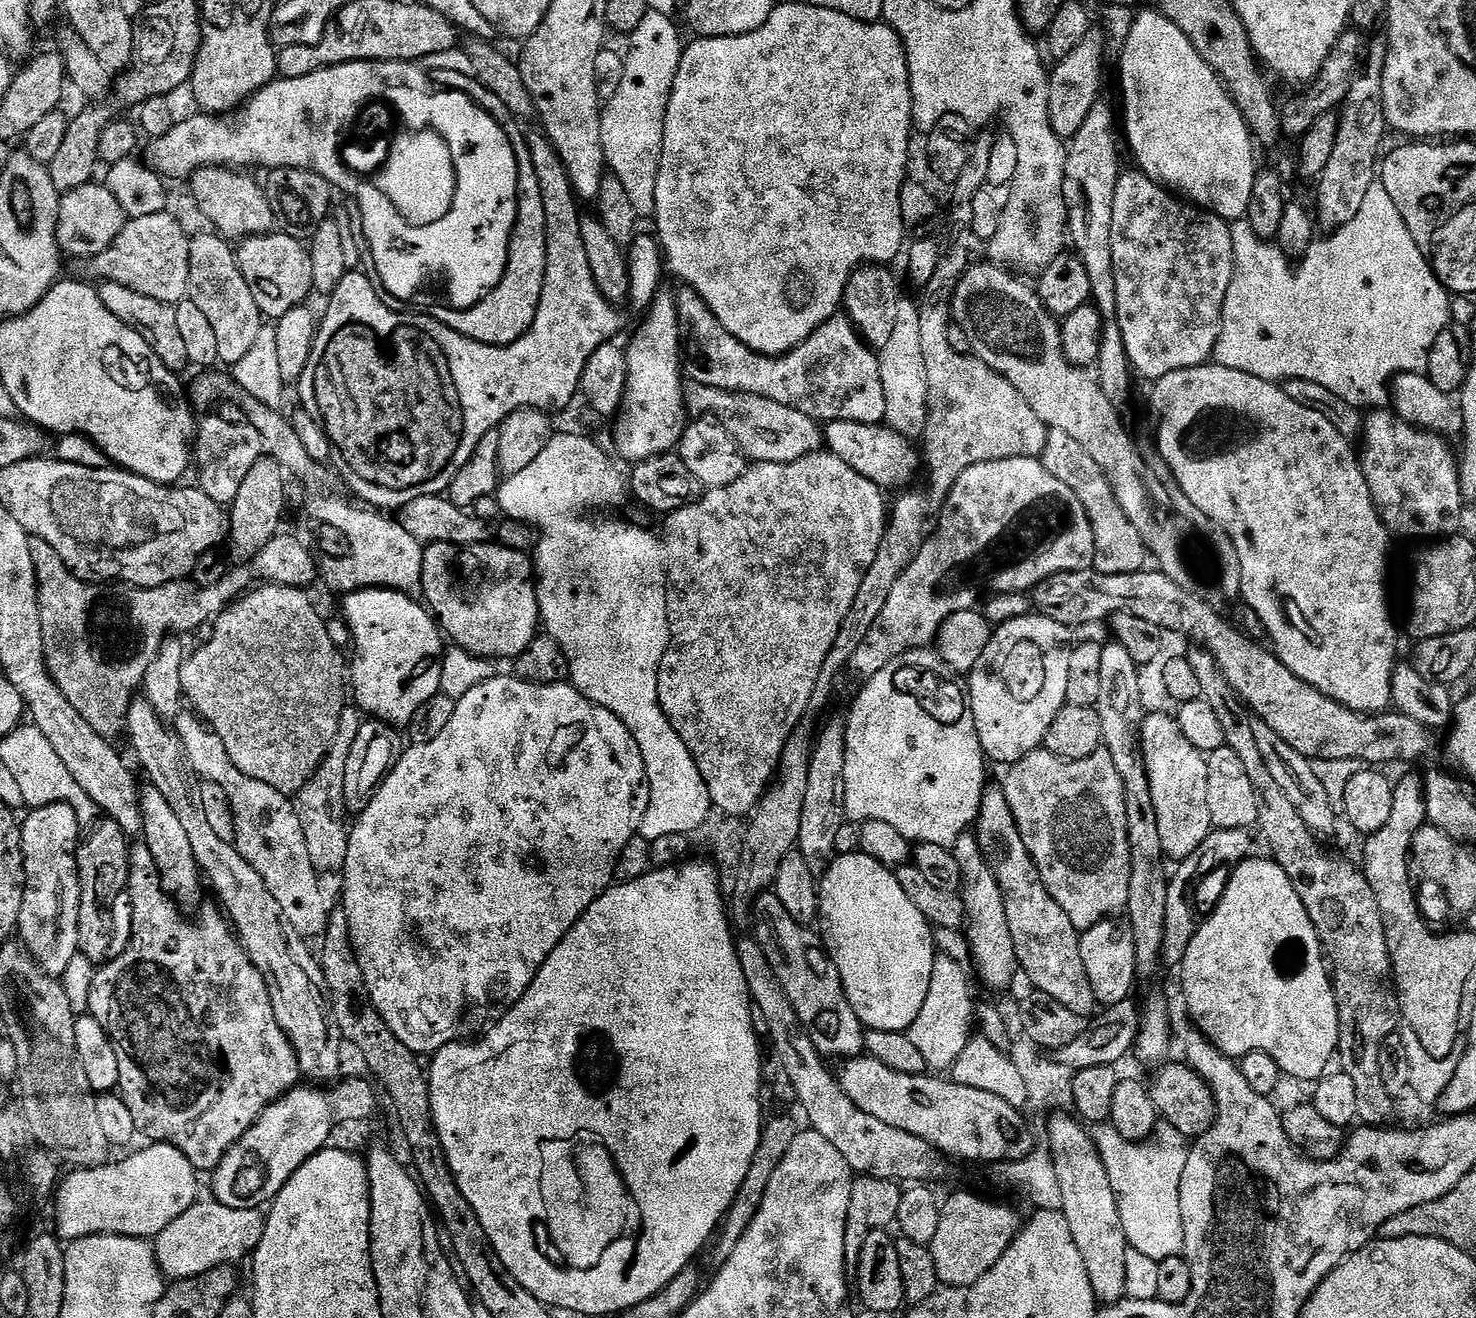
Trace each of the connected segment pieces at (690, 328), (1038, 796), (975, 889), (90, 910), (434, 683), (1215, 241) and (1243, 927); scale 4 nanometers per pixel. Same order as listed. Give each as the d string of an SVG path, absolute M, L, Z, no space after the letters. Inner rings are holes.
M684 286L679 289L680 293L675 293L676 309L680 312L680 318L683 327L686 329L686 356L692 359L692 372L690 368L690 376L695 383L702 386L710 386L717 388L723 392L745 392L746 394L754 394L762 398L770 398L774 402L778 402L782 406L790 406L794 410L798 410L802 414L806 414L811 420L817 422L829 422L834 420L845 420L846 422L866 423L866 424L884 424L884 415L886 414L886 394L882 392L882 374L880 373L880 358L873 349L869 348L860 338L859 332L853 326L851 320L843 315L837 314L831 320L827 320L825 324L820 326L818 330L806 338L806 342L793 350L787 352L784 356L763 356L754 350L750 350L742 342L738 342L738 338L734 338L734 334L730 334L730 330L726 330L726 326L722 326L722 322L718 322L718 318L714 318L714 314L710 310L710 306L706 306L706 302L702 302L702 298L693 288Z
M1041 746L1036 751L1026 754L1026 758L1022 758L1017 764L1011 765L1005 772L1008 773L1004 776L1002 787L1006 794L1006 802L1010 802L1014 822L1018 822L1018 834L1022 834L1022 842L1026 842L1026 850L1030 850L1030 854L1034 858L1034 862L1038 866L1038 874L1042 878L1050 898L1054 898L1054 902L1058 902L1058 906L1062 906L1062 910L1066 910L1066 918L1070 918L1070 922L1076 931L1085 932L1087 928L1093 928L1098 922L1123 913L1128 906L1132 859L1130 858L1130 846L1126 834L1126 794L1122 786L1122 777L1119 776L1118 769L1114 767L1114 758L1110 758L1108 751L1101 746L1094 754L1090 754L1081 760L1063 760L1060 756L1055 756L1047 748Z
M971 831L962 833L958 842L952 844L951 850L960 871L966 935L972 951L975 975L980 975L981 982L988 988L1008 988L1012 979L1018 976L1018 965L1014 938L1010 938L1010 922L1006 922L1006 910L1002 902L1002 892L998 890L998 882Z
M107 818L96 820L88 833L81 839L76 850L80 871L79 955L85 956L93 966L100 966L114 952L112 931L116 928L116 899L125 895L128 886L130 837L120 829L118 822Z
M362 588L343 597L343 619L348 625L351 643L356 643L356 657L350 660L350 688L356 691L355 703L361 713L393 726L406 726L422 702L441 695L442 666L446 640L431 612L419 599L388 588Z
M1131 171L1121 175L1114 192L1112 257L1116 287L1115 320L1120 323L1122 342L1126 342L1126 354L1132 363L1133 373L1155 382L1166 378L1166 374L1174 374L1174 370L1200 368L1213 359L1224 321L1226 294L1236 273L1237 262L1229 221L1177 198L1143 172Z
M1249 858L1241 860L1239 864L1231 869L1232 877L1228 880L1228 885L1224 888L1224 893L1220 896L1220 901L1216 904L1216 909L1212 912L1212 917L1208 921L1201 923L1195 934L1190 938L1190 942L1184 951L1184 960L1180 963L1178 975L1180 975L1180 988L1184 991L1184 1004L1188 1007L1188 1016L1191 1023L1204 1037L1212 1043L1219 1052L1229 1058L1239 1058L1251 1052L1261 1052L1270 1054L1274 1062L1278 1062L1281 1073L1285 1077L1293 1076L1296 1080L1309 1080L1315 1082L1329 1071L1328 1063L1335 1061L1340 1047L1340 1027L1338 1026L1338 1006L1336 1005L1336 991L1332 988L1332 977L1329 965L1326 963L1324 949L1320 946L1320 939L1314 930L1314 922L1310 922L1310 914L1306 914L1306 906L1302 906L1302 898L1298 898L1298 890L1286 878L1286 870L1278 866L1271 858L1265 860L1255 860ZM1286 951L1288 956L1298 967L1293 972L1284 973L1276 965L1276 959L1280 952Z

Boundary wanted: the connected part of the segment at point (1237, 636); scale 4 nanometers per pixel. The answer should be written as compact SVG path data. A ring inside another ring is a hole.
M1083 568L1077 572L1059 572L1046 577L1031 589L1032 607L1039 615L1050 618L1069 630L1076 630L1083 624L1096 624L1099 620L1107 621L1114 614L1130 614L1134 618L1142 618L1142 622L1151 622L1165 633L1177 632L1178 635L1185 636L1192 640L1188 642L1195 647L1204 648L1211 654L1218 670L1249 713L1255 719L1266 722L1266 726L1270 726L1270 730L1274 730L1274 734L1278 734L1278 738L1286 742L1286 746L1298 750L1298 754L1302 754L1307 760L1355 760L1360 766L1384 766L1380 764L1392 764L1395 760L1420 760L1431 754L1433 733L1422 726L1422 722L1414 722L1414 718L1395 710L1381 714L1361 714L1334 702L1314 690L1314 686L1302 682L1302 678L1286 670L1275 652L1265 645L1264 649L1262 645L1255 644L1250 637L1243 636L1230 621L1223 620L1221 613L1204 601L1203 595L1182 590L1182 586L1170 582L1170 578L1166 578L1166 574L1158 570L1148 571L1102 574L1092 568Z

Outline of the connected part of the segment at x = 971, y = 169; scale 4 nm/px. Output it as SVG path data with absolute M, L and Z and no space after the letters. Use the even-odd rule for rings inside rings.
M991 135L974 140L970 162L966 162L962 174L954 182L953 188L956 189L952 192L952 225L948 228L948 245L943 245L938 270L934 270L934 278L930 278L923 289L924 297L918 300L921 314L919 329L922 330L922 351L926 358L928 379L928 417L922 437L922 464L927 472L929 468L928 485L903 491L897 495L900 497L896 505L893 508L891 505L878 554L874 554L874 562L870 570L866 570L862 586L858 586L854 606L850 606L850 614L846 614L842 630L838 630L838 638L834 638L834 646L830 646L830 652L826 654L816 688L812 691L810 708L813 713L823 710L836 675L843 668L849 667L854 650L858 650L862 638L866 638L866 630L870 630L878 614L882 614L882 606L886 606L886 598L890 598L894 582L902 578L909 562L918 555L933 531L934 521L944 509L946 498L954 482L958 482L962 470L978 466L978 462L994 462L1019 456L1040 458L1044 454L1050 429L1042 422L1042 418L1038 418L1038 414L1034 414L1034 410L1030 410L1026 398L1022 398L1022 394L1018 394L1018 390L1014 390L1014 386L1010 386L1002 374L990 370L990 366L977 360L975 355L955 353L947 337L953 319L952 299L956 287L972 267L972 255L976 247L982 244L974 234L974 198L978 190L982 190L988 183L992 141Z

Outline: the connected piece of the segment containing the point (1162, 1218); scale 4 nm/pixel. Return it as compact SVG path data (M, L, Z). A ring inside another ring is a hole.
M1108 1122L1095 1125L1090 1135L1116 1195L1128 1247L1156 1261L1181 1255L1184 1251L1184 1231L1180 1183L1182 1170L1186 1170L1189 1137L1178 1134L1174 1126L1163 1122L1157 1123L1148 1139L1139 1142L1123 1140Z

